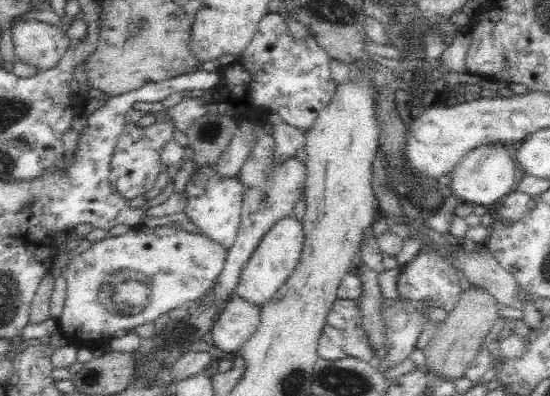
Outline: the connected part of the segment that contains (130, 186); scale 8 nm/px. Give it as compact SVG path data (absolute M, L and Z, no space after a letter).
M167 119L147 127L126 122L110 161L109 181L114 190L128 200L152 192L157 175L163 171L165 165L162 161L162 150L167 143L173 141L174 135L172 121Z

